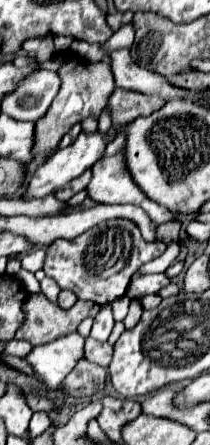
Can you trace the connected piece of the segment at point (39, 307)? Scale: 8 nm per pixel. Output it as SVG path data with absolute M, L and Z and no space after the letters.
M30 294L24 304L26 322L16 332L16 340L28 340L32 346L52 342L60 336L72 334L84 318L94 318L100 306L78 300L70 310L62 310L44 294Z

